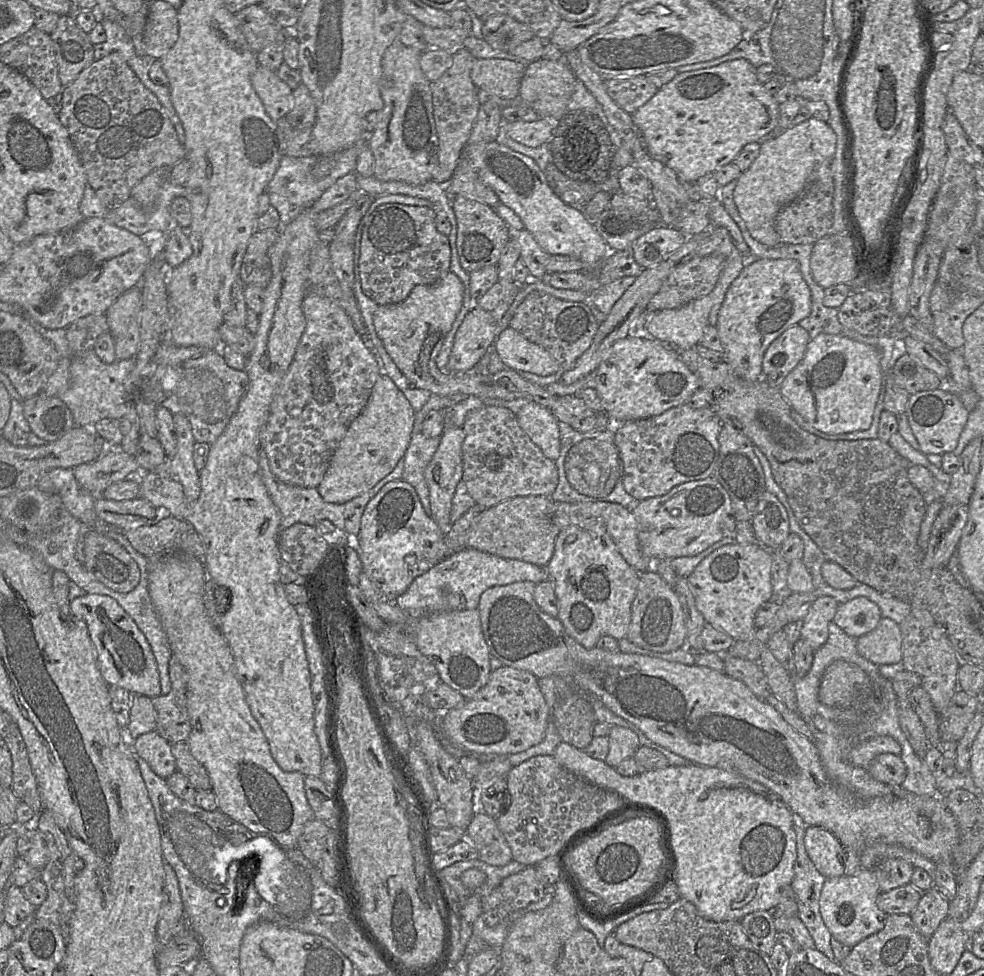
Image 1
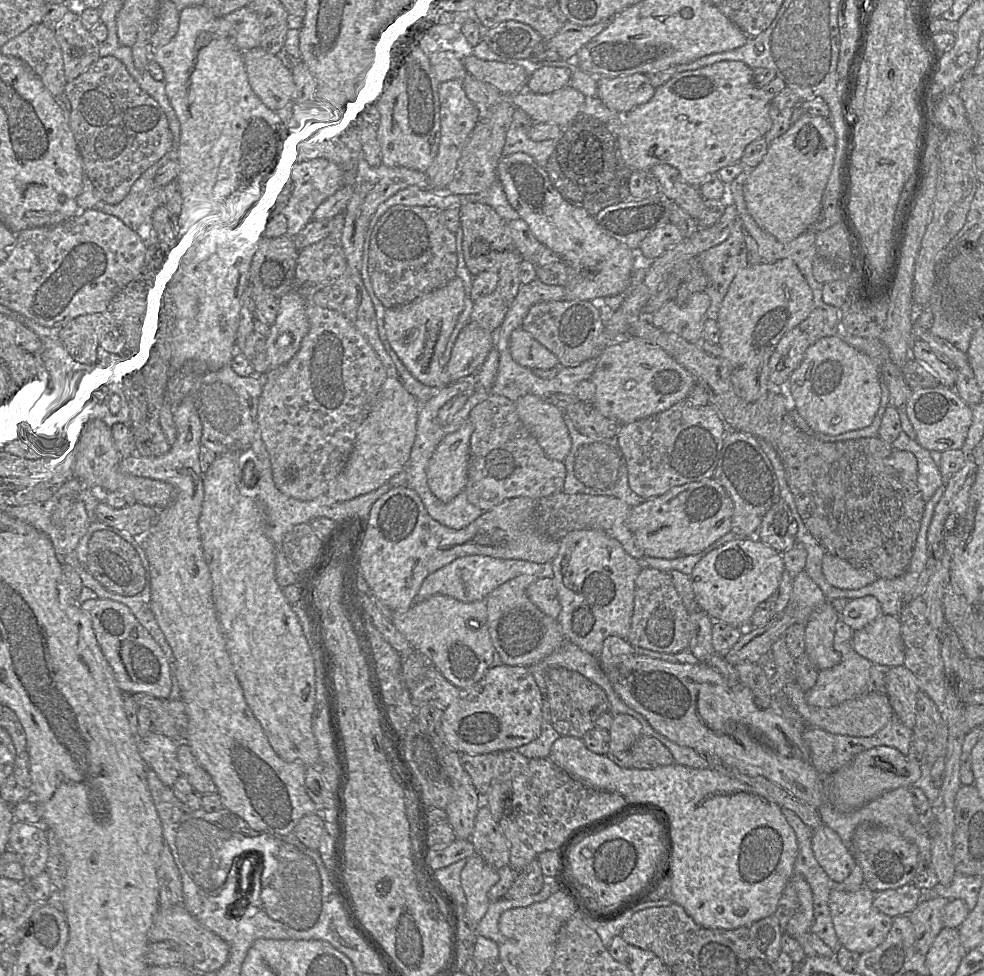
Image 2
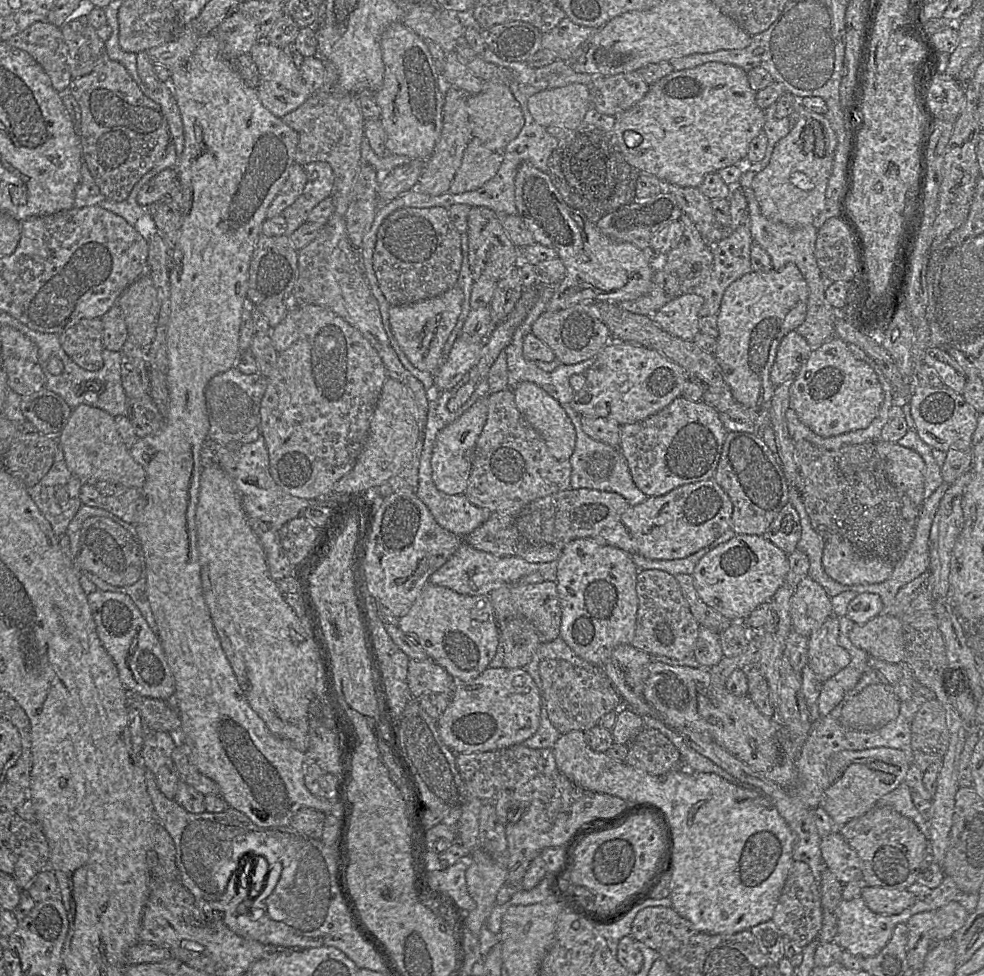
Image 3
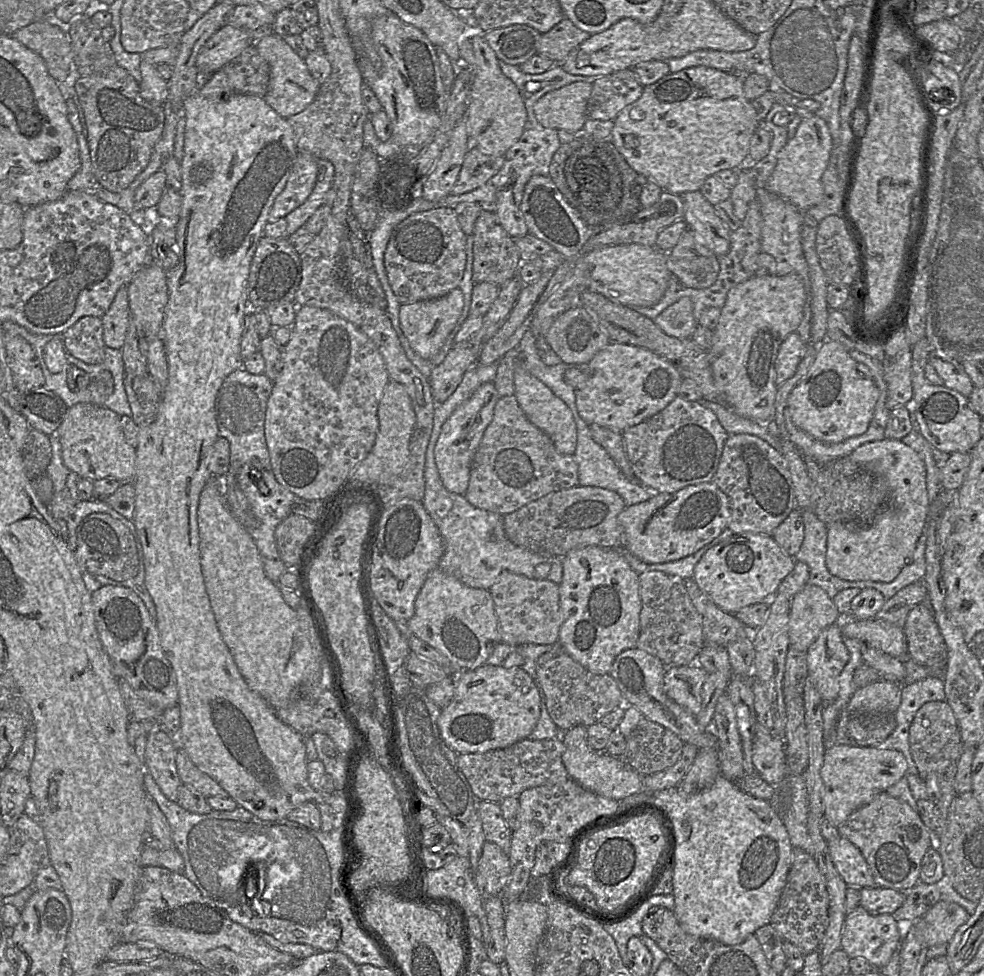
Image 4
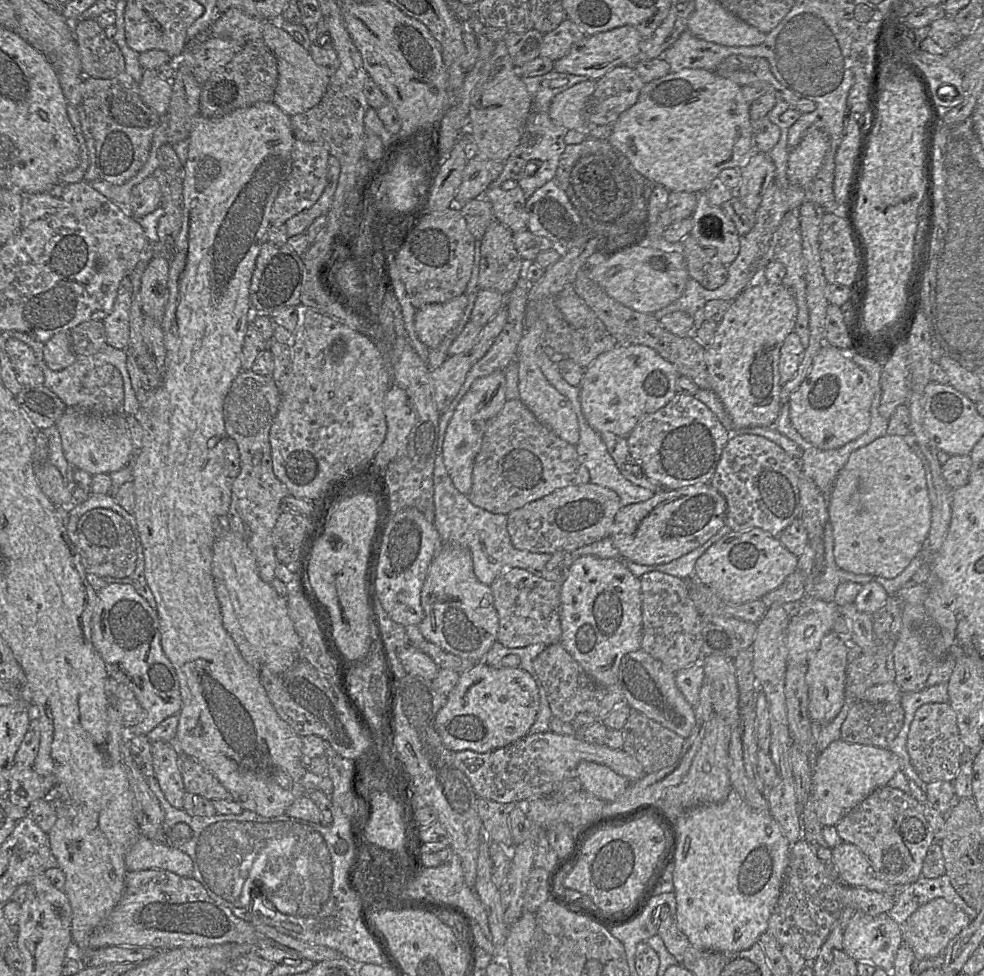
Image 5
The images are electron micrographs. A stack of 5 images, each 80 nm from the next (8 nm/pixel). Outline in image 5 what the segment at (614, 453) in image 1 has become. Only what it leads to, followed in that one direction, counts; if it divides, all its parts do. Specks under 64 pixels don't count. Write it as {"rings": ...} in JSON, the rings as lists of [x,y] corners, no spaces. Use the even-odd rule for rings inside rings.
{"rings":[[[576,414],[576,418],[579,432],[579,440],[575,445],[576,451],[589,472],[590,483],[613,490],[619,496],[622,507],[650,499],[654,495],[652,491],[633,484],[620,473],[615,461],[608,453],[600,434],[587,423],[583,414]]]}

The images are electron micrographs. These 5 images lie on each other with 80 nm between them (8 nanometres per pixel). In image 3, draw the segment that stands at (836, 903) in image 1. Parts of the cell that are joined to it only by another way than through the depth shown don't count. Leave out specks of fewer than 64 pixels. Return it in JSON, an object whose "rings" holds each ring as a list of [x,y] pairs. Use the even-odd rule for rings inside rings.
{"rings":[[[862,897],[842,899],[836,909],[836,943],[855,956],[876,956],[890,941],[895,925],[903,917],[871,911]]]}

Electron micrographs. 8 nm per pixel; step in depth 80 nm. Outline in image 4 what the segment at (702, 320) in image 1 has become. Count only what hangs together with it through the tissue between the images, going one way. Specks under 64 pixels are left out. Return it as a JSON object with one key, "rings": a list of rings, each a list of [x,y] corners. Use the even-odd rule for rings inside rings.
{"rings":[[[681,297],[653,321],[665,334],[679,339],[690,338],[698,325],[693,315],[693,303],[689,297]]]}

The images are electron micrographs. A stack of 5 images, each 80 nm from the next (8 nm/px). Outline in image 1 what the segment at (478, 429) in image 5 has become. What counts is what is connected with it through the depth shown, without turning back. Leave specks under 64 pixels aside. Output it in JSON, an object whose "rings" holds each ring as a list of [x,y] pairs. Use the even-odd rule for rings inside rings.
{"rings":[[[447,411],[446,427],[440,436],[440,444],[424,472],[424,477],[429,488],[430,517],[435,520],[444,535],[448,533],[452,524],[450,521],[452,499],[458,483],[462,480],[462,444],[464,439],[465,432],[463,428],[449,424],[449,411]]]}

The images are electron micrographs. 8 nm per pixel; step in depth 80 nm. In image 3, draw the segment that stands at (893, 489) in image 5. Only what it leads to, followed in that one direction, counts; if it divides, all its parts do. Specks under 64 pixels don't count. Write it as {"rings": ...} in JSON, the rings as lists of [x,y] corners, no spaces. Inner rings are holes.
{"rings":[[[875,441],[878,455],[891,482],[921,507],[924,501],[925,463],[914,450],[897,443]],[[840,535],[826,538],[823,568],[834,581],[846,585],[878,584],[886,581],[894,565],[876,557],[868,557],[857,551]]]}

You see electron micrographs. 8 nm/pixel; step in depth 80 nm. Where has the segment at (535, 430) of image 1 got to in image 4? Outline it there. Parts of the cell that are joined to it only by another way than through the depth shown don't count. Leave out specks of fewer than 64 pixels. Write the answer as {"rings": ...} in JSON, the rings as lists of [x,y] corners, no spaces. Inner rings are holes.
{"rings":[[[515,351],[514,395],[527,419],[552,440],[556,451],[572,455],[576,448],[577,429],[569,407],[539,379],[532,376],[517,361]]]}

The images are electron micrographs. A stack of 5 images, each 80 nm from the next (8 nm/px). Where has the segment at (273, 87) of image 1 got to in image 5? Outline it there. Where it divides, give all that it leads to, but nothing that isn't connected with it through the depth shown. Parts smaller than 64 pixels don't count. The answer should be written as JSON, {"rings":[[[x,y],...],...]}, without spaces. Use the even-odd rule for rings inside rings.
{"rings":[[[276,21],[264,23],[263,40],[277,60],[278,83],[273,103],[289,117],[303,113],[317,105],[330,81],[330,76],[325,69],[317,65],[309,51],[298,44]]]}

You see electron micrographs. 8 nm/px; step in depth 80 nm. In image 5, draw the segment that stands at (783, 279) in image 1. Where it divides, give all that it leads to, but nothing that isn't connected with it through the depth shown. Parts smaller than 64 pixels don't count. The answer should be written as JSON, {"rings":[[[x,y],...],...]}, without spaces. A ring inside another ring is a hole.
{"rings":[[[757,280],[731,302],[717,325],[712,342],[704,347],[710,390],[718,396],[730,416],[733,432],[751,427],[774,427],[781,408],[778,371],[780,349],[786,337],[794,331],[796,316],[795,300],[782,284]]]}

